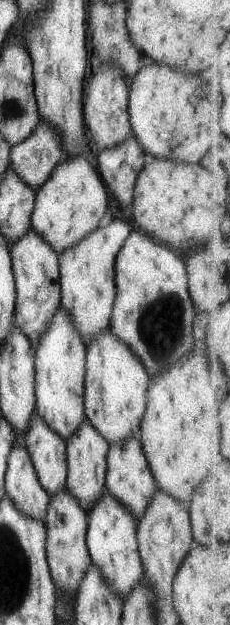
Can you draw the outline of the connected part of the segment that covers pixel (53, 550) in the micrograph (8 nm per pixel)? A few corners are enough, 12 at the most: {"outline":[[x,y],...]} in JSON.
{"outline":[[50,496],[44,553],[53,585],[75,599],[91,564],[87,513]]}

